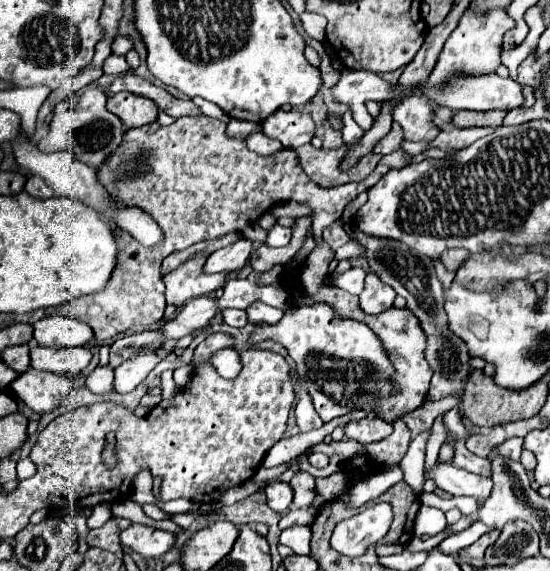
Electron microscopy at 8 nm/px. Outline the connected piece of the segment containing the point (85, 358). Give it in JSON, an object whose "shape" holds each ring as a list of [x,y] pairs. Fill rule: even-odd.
{"shape":[[[35,345],[29,351],[31,367],[49,373],[79,373],[91,361],[91,353],[85,347],[41,347]]]}

